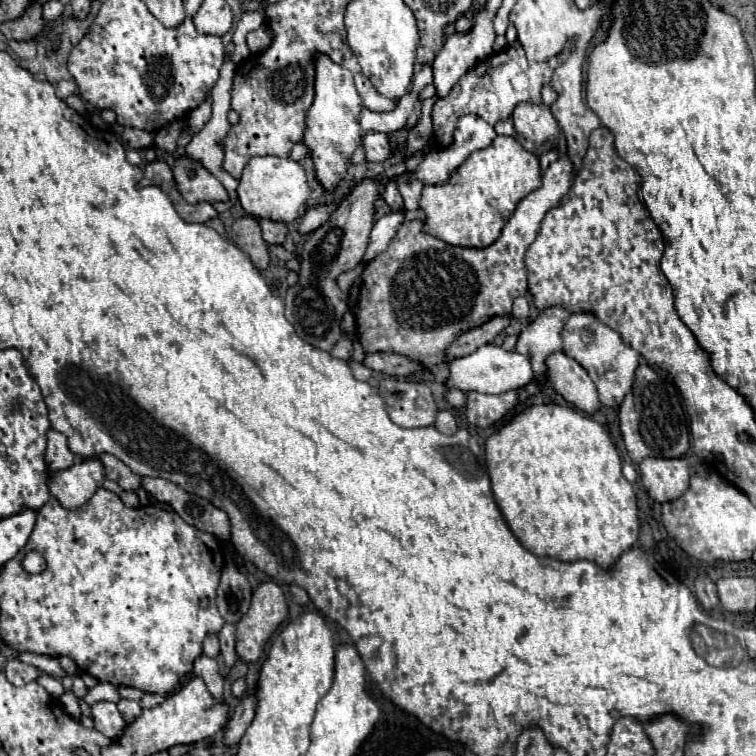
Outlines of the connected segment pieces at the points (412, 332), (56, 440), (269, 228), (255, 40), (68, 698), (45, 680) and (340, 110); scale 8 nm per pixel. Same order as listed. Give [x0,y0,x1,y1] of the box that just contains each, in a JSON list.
[[350,155,574,383],[46,429,74,471],[258,219,286,245],[246,25,272,53],[60,691,82,719],[38,675,64,697],[304,53,362,189]]

